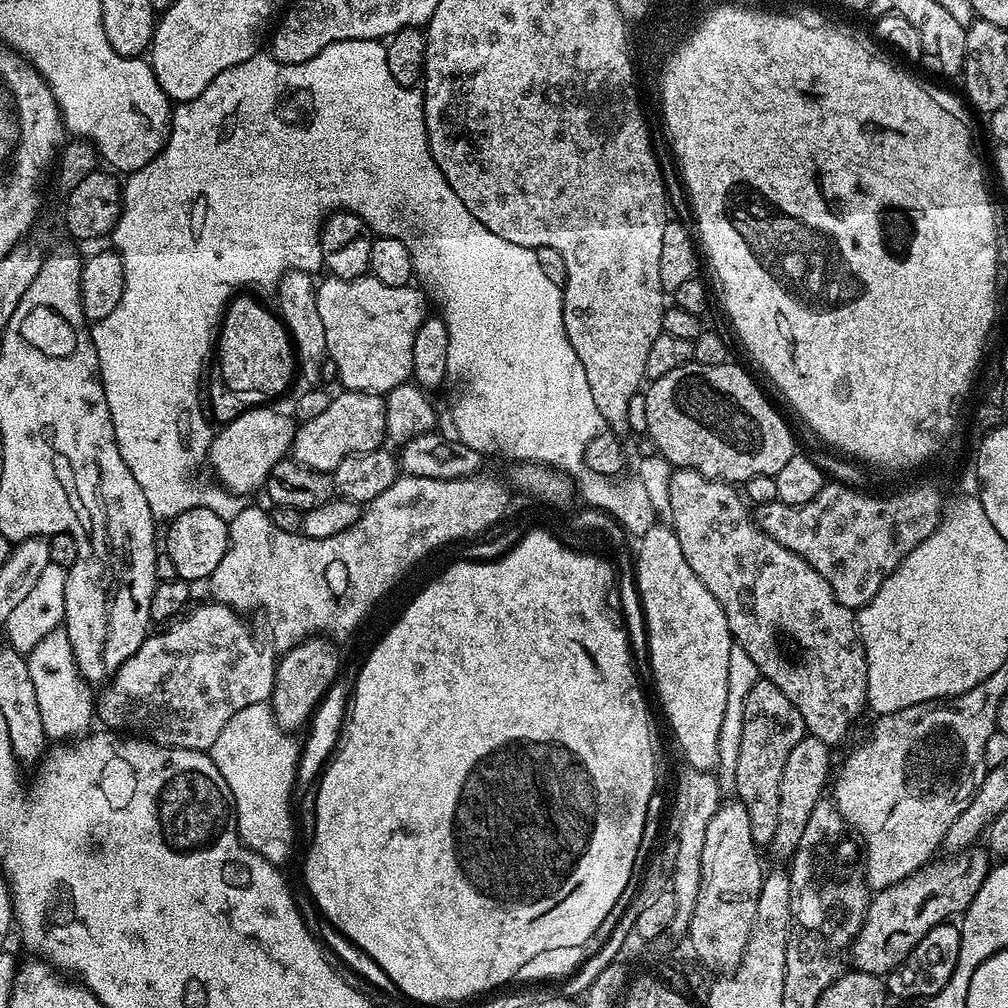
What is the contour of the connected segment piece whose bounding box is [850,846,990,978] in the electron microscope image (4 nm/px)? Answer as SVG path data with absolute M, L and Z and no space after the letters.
M971 846L944 857L946 857L945 860L937 859L935 862L925 864L916 872L899 880L897 884L879 889L869 899L864 924L858 930L858 934L852 937L850 964L855 971L869 972L881 978L887 977L888 973L893 972L905 960L910 950L914 950L914 946L918 946L918 942L922 942L922 938L926 938L926 934L934 930L934 926L959 917L968 909L970 902L974 902L974 894L978 894L982 882L988 877L990 871L990 863L988 864L990 853L987 847Z

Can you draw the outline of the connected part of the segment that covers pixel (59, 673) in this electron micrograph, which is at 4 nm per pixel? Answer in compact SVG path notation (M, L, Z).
M63 627L55 628L27 655L30 678L34 681L34 694L38 694L38 710L42 710L44 735L49 741L64 742L89 731L88 723L94 720L94 700L87 680L78 670L70 638Z

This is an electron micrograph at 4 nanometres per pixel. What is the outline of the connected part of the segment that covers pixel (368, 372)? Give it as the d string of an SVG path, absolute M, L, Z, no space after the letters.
M331 274L325 277L317 283L316 302L322 327L326 330L327 359L334 362L336 380L344 383L341 385L347 391L377 394L386 394L394 386L405 383L412 375L414 334L418 334L418 326L422 326L426 319L425 293L416 286L386 286L386 282L378 282L378 278L370 274L353 280L343 280Z

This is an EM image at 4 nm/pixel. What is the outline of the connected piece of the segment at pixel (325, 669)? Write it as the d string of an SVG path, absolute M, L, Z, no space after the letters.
M310 636L298 647L291 648L279 657L270 703L274 718L284 731L295 733L296 728L302 727L303 724L305 727L316 715L324 695L341 675L340 652L332 644L335 643L327 636Z

